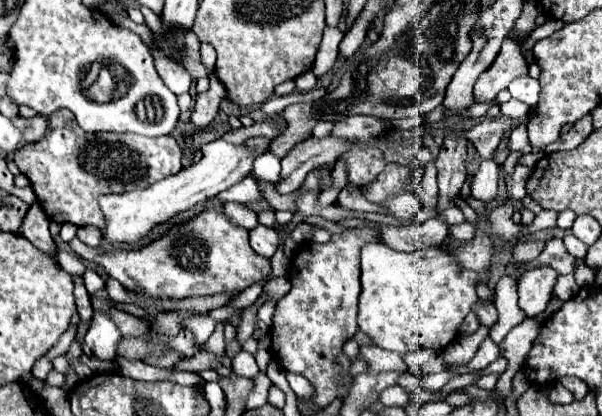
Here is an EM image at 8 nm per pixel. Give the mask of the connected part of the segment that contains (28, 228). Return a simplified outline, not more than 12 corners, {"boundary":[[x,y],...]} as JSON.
{"boundary":[[33,204],[19,234],[55,258],[57,246],[49,234],[49,218]]}

